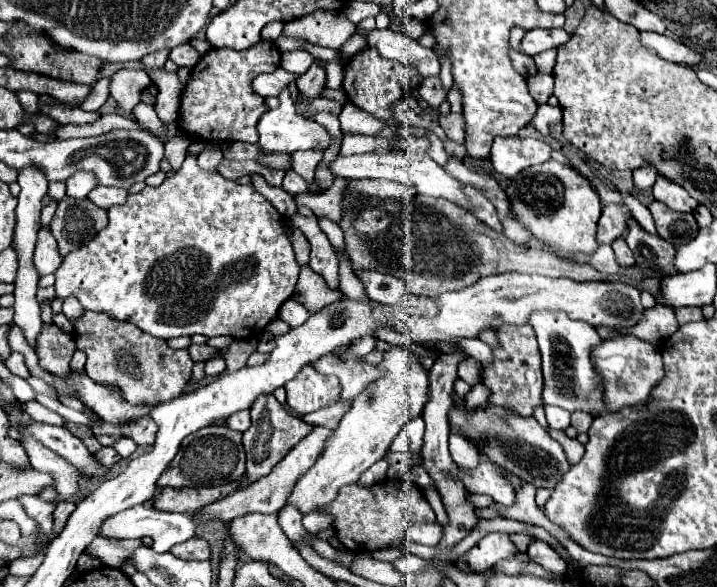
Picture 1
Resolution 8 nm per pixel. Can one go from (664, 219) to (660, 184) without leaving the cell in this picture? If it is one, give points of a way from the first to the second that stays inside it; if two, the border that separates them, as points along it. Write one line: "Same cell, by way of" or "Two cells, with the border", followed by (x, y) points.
Two cells, with the border (655, 200), (660, 201), (661, 203), (665, 203), (665, 205), (673, 209), (673, 211), (683, 213), (693, 212)

